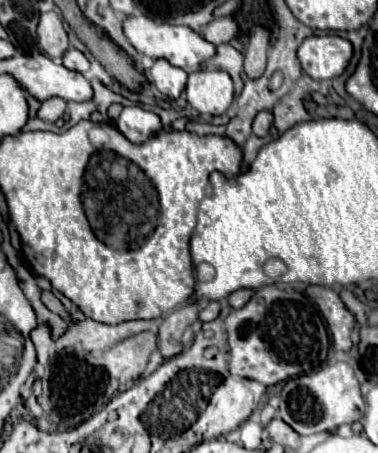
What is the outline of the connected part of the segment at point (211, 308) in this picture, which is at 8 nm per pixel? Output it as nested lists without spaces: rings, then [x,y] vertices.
[[[205,302],[201,312],[199,312],[199,320],[201,322],[211,322],[211,320],[215,320],[219,316],[219,312],[221,312],[219,302]]]

